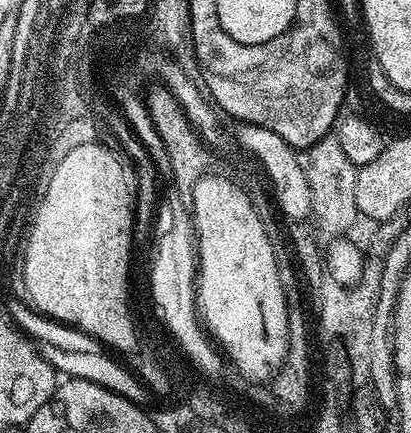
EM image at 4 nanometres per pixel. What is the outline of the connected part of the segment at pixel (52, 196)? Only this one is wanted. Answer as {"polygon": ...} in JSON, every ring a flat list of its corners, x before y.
{"polygon":[[97,140,73,148,56,169,34,230,27,273,23,278,26,281,26,291,39,297,39,306,43,306,44,315,82,330,119,352,132,343,126,312,132,308,128,301,130,237,134,234,134,226,136,227,136,202,132,197,131,183,130,186,126,183,126,174,122,171,123,159,101,144]]}

